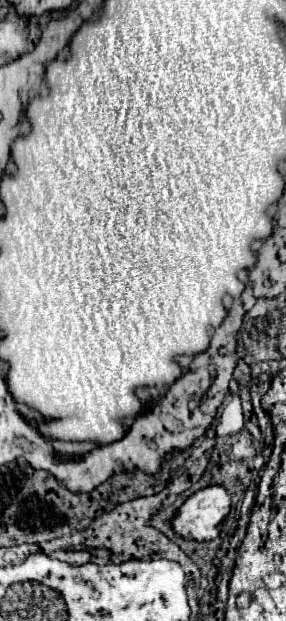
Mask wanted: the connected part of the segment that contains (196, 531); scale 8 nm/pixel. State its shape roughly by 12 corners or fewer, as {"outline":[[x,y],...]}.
{"outline":[[212,485],[190,495],[170,521],[194,541],[218,537],[230,495]]}

